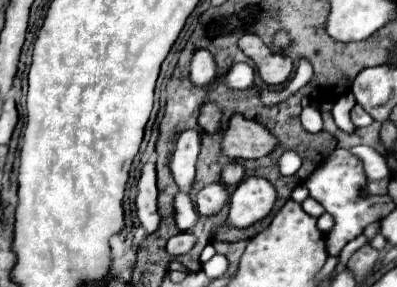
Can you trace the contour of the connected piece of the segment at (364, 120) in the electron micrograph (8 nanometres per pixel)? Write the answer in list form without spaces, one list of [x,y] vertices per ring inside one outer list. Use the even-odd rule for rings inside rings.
[[[358,104],[352,108],[352,114],[350,114],[350,116],[352,116],[354,126],[370,126],[370,124],[374,122],[374,120],[370,118],[370,114],[366,114],[366,110],[364,110],[362,106],[358,106]]]

